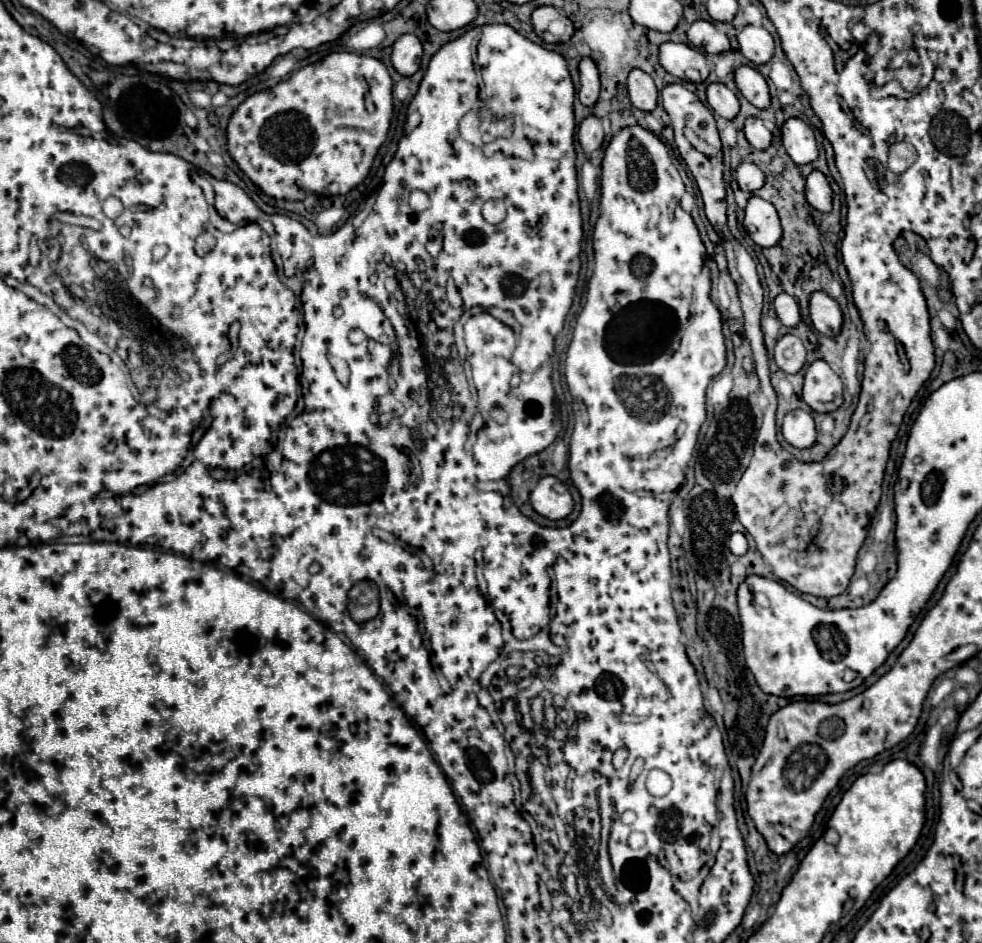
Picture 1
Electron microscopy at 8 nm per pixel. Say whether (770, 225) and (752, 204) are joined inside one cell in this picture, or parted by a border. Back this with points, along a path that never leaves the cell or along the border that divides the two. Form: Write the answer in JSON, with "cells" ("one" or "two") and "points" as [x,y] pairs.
{"cells":"one","points":[[759,215]]}

